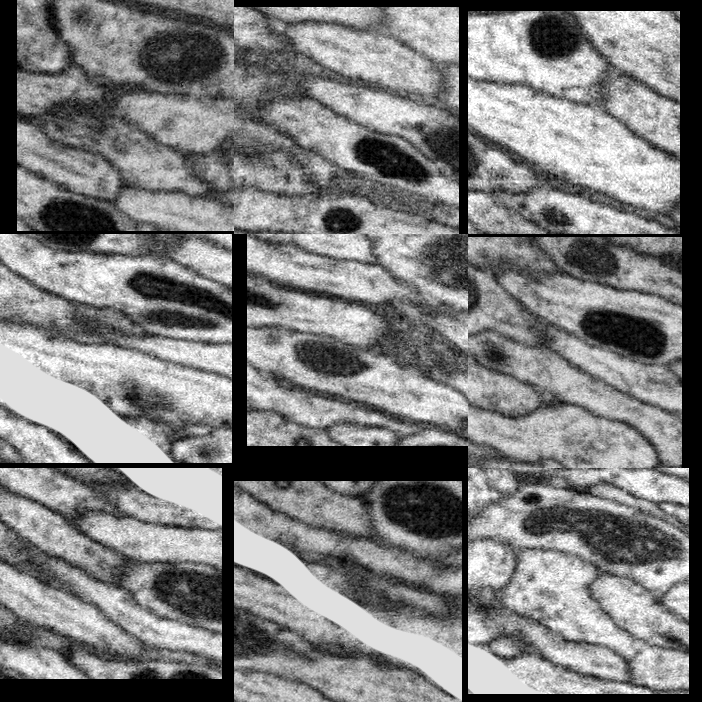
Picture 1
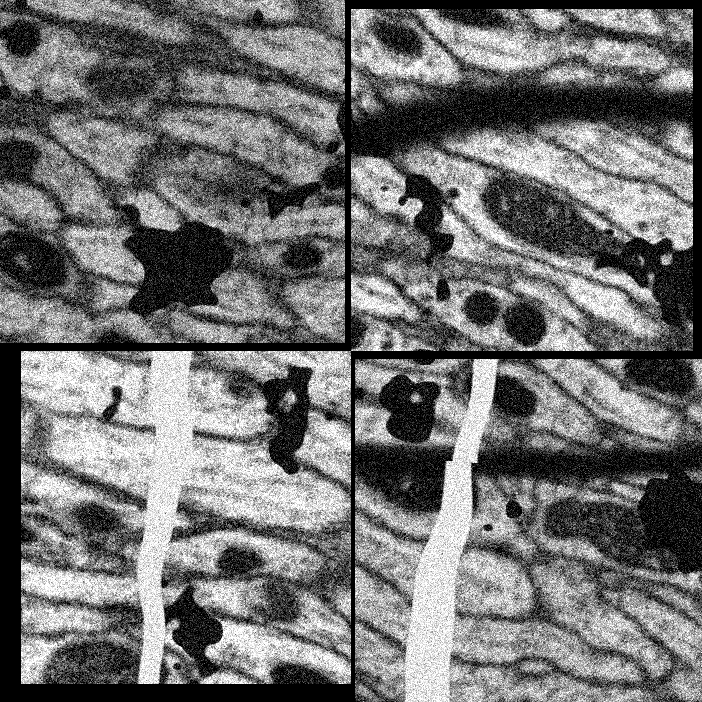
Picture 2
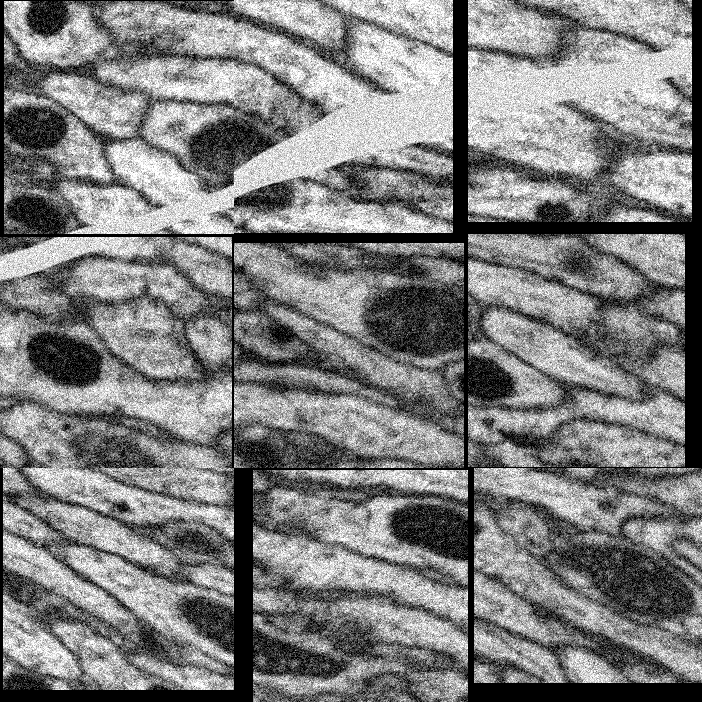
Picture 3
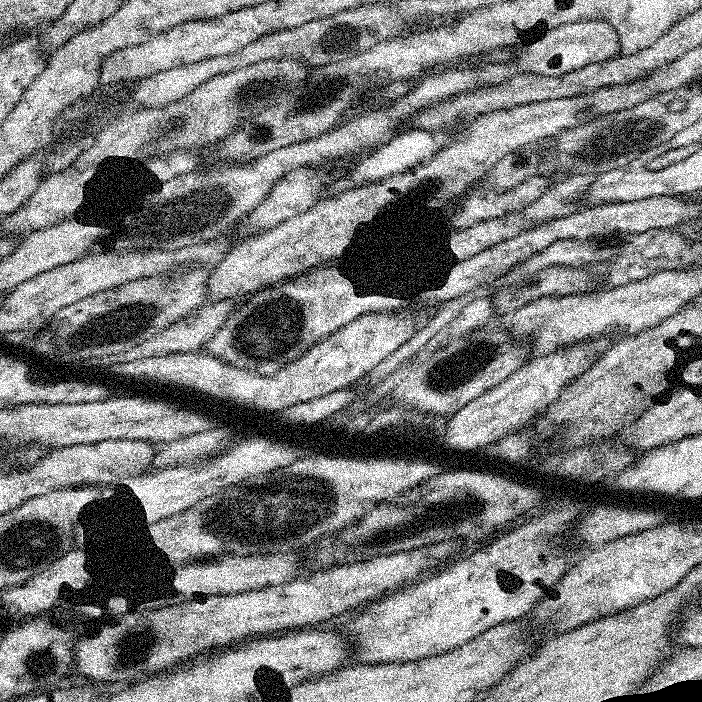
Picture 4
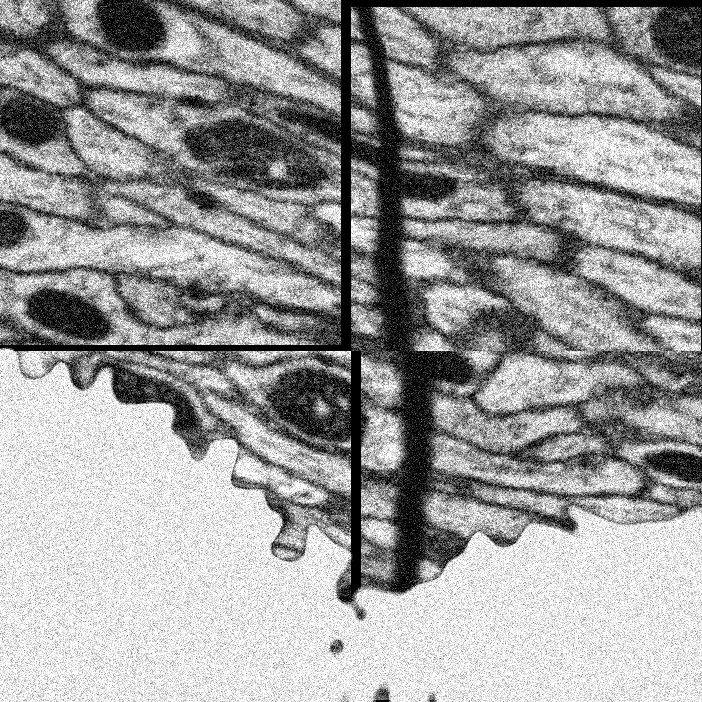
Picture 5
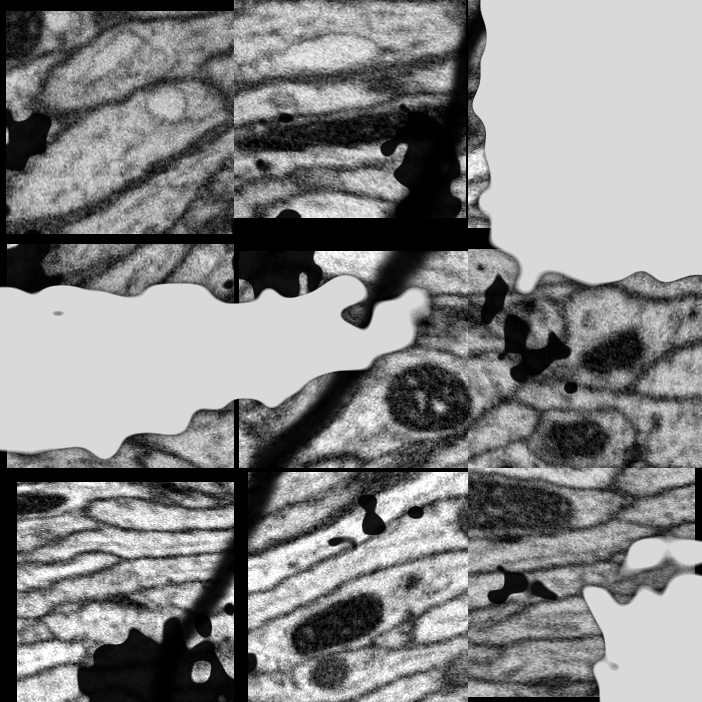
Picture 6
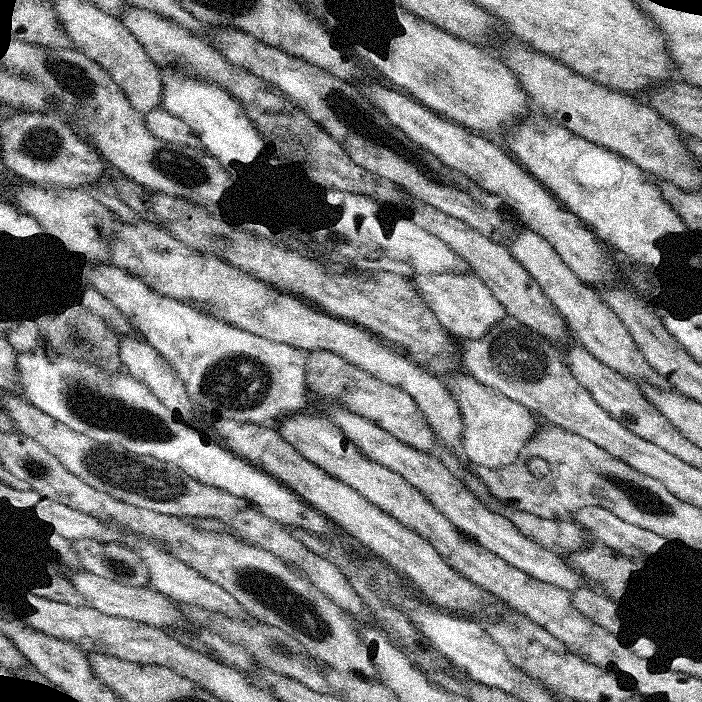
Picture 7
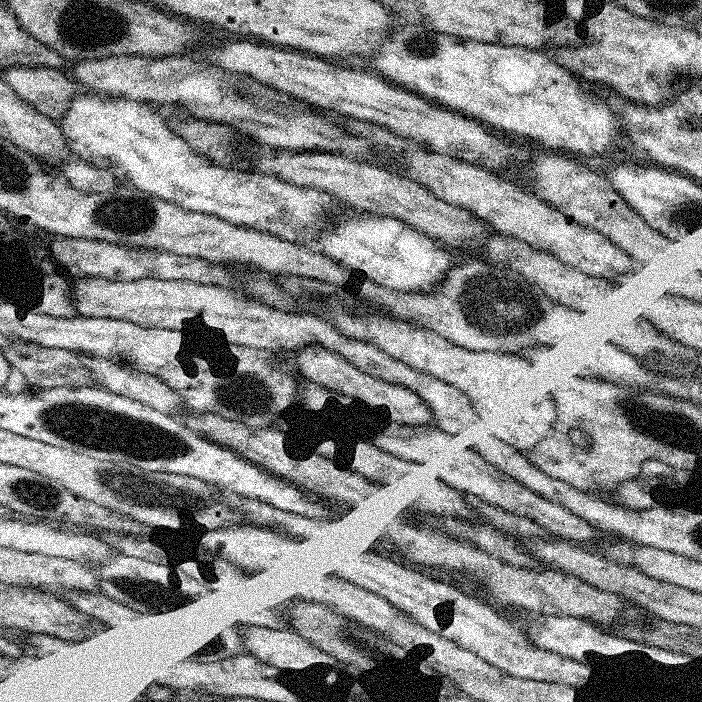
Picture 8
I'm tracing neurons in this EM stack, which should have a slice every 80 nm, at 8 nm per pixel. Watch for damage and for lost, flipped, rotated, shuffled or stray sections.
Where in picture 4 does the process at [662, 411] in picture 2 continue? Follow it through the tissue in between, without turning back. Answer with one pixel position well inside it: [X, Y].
[532, 389]

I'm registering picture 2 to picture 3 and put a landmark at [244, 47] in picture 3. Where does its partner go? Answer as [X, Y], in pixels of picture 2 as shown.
[239, 92]

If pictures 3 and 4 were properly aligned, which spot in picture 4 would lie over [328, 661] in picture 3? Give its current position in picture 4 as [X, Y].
[296, 82]

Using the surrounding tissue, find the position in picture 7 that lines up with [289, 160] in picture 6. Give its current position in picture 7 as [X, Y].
[475, 220]

